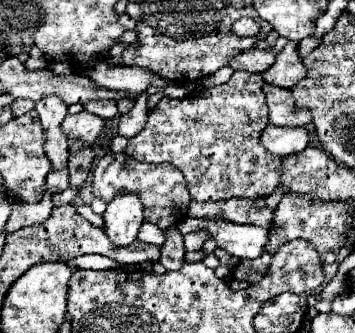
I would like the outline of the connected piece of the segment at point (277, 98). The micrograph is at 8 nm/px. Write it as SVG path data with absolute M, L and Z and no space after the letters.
M264 84L262 92L270 108L270 124L274 126L306 126L312 118L306 108L296 108L294 96L290 90L280 86Z

